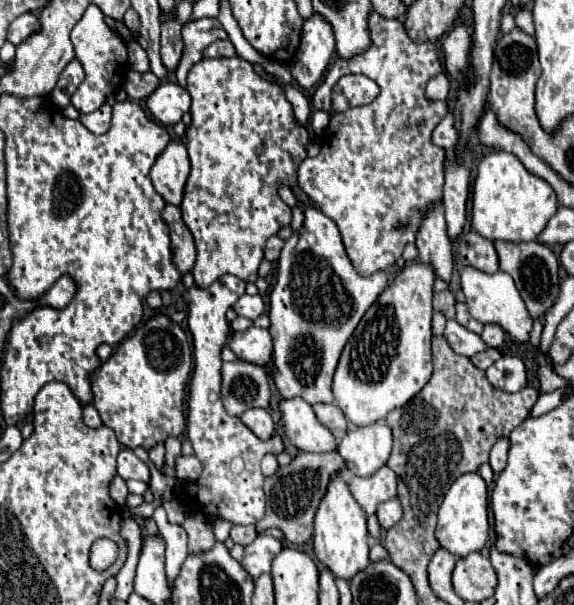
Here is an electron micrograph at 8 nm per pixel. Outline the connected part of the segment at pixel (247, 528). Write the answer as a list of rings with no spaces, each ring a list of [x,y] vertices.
[[[235,525],[231,527],[229,537],[233,539],[233,543],[239,543],[245,547],[257,537],[257,531],[255,531],[255,525]]]

